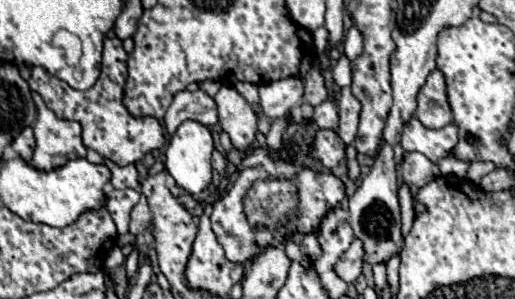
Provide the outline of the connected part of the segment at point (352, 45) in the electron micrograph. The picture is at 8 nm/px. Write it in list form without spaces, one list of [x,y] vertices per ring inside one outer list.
[[[352,26],[344,38],[344,54],[352,62],[356,56],[360,56],[364,50],[364,36],[360,34],[360,28]]]

